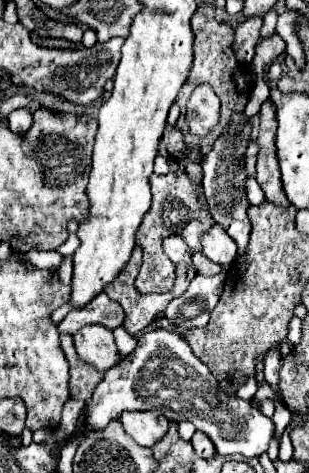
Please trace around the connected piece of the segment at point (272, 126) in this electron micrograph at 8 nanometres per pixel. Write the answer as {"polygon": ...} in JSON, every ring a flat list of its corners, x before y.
{"polygon":[[264,101,260,109,260,135,258,135,260,151,256,163,256,181,260,183,268,201,274,201,274,195,284,195,278,173,276,149,274,149,276,127,278,125,274,121,274,105,270,105,270,101]]}

